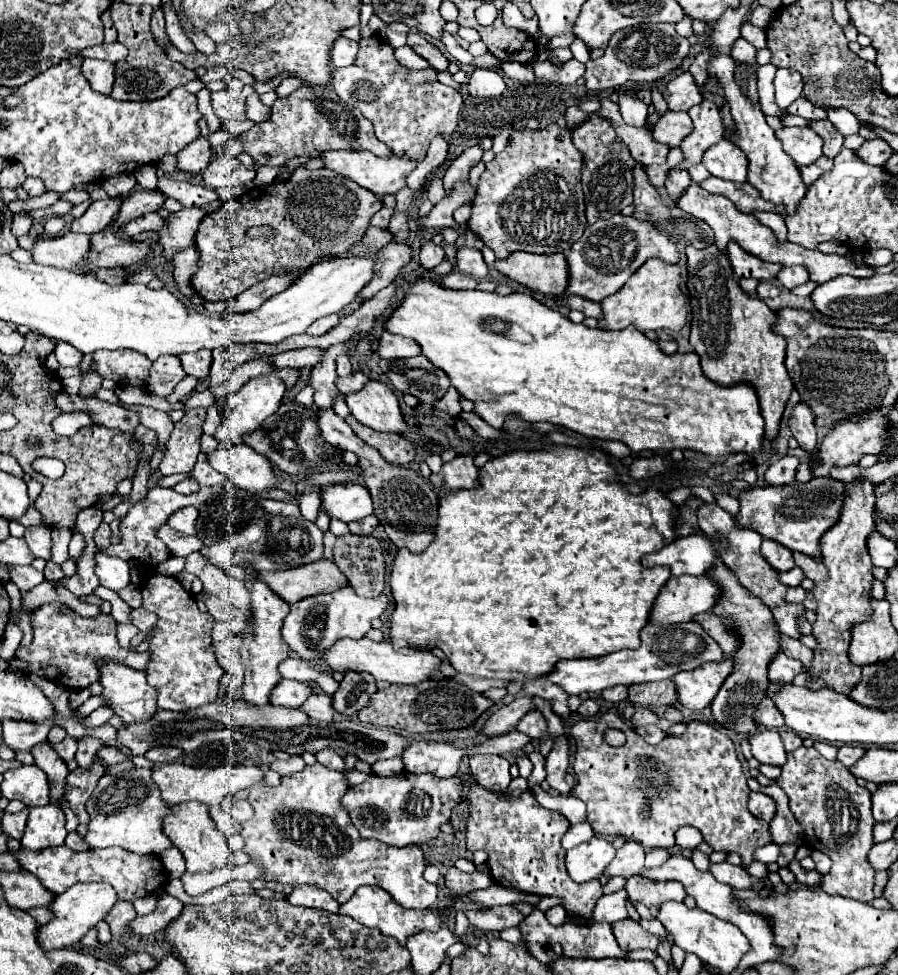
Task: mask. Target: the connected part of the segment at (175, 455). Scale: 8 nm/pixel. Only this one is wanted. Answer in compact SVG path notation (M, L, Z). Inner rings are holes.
M194 408L184 414L180 422L174 424L174 432L166 444L166 454L160 462L160 472L170 474L188 474L196 456L200 454L200 436L202 424L206 420L206 408Z

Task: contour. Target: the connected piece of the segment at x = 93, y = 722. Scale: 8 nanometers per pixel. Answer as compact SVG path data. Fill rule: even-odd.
M104 705L92 712L85 720L84 726L87 728L95 728L106 724L114 715L113 710Z

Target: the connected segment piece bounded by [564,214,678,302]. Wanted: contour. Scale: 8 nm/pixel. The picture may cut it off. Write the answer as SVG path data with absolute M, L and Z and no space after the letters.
M614 214L610 220L598 220L594 226L588 226L586 232L570 250L566 250L566 260L570 268L570 286L564 292L578 294L588 300L600 302L606 296L618 292L624 282L650 258L660 258L666 264L678 262L676 244L656 230L650 222L640 222L630 216Z

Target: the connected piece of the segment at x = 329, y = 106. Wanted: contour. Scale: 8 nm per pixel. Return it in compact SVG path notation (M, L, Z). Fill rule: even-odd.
M332 86L328 88L298 88L288 98L276 100L270 120L256 124L252 130L240 134L244 152L250 154L260 166L284 166L286 162L306 156L314 150L366 150L376 156L392 156L392 150L384 146L376 136L370 120L358 112L358 108L344 104Z

